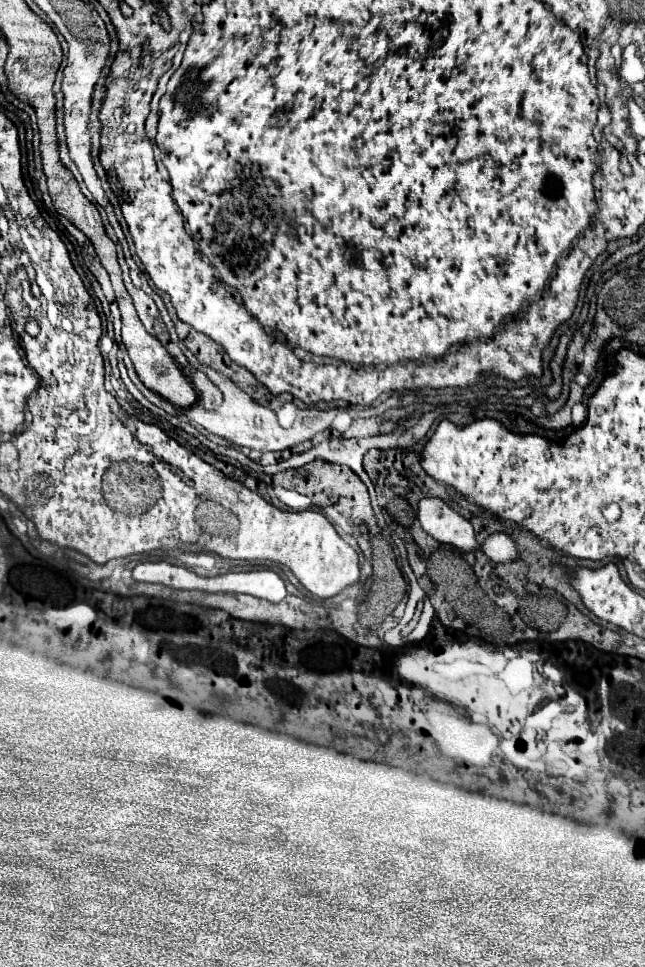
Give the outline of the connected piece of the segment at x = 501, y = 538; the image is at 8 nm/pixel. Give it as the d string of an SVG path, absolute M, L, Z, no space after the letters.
M504 532L490 534L482 544L480 550L496 564L508 564L508 562L518 562L522 556L518 552L518 544Z

